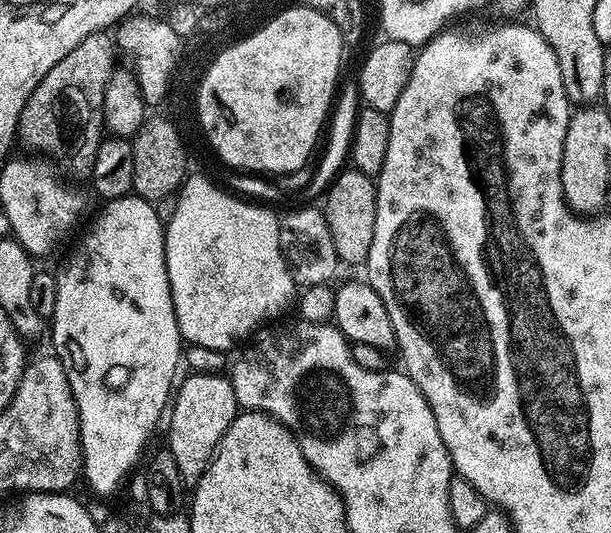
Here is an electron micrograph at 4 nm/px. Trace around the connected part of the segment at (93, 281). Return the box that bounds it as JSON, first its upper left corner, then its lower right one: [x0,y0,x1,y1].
[51,193,183,495]

